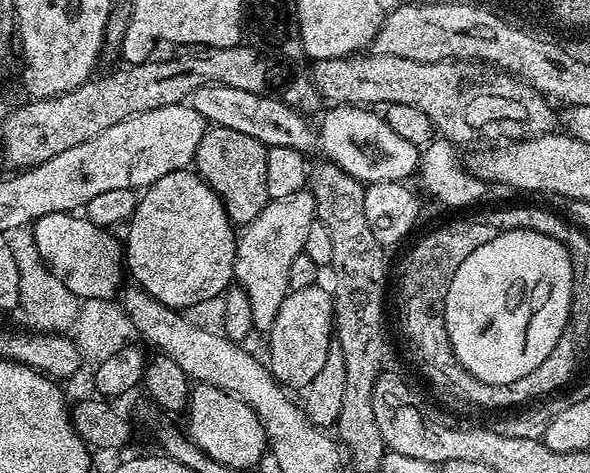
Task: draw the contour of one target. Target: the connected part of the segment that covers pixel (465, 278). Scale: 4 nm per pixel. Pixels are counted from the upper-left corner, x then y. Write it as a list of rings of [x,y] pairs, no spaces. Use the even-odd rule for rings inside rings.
[[[538,230],[497,232],[490,243],[477,247],[463,260],[450,280],[444,301],[445,329],[458,363],[482,383],[504,384],[527,375],[550,355],[559,337],[569,328],[572,267],[568,249],[558,239]]]

